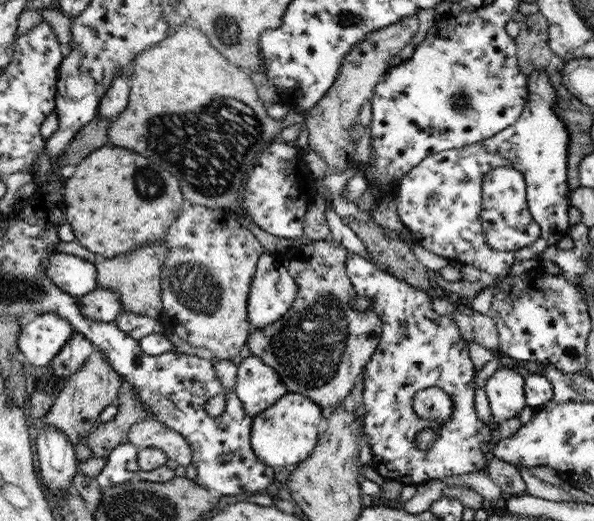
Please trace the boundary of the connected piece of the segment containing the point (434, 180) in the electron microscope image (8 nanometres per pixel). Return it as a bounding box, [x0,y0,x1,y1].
[396,69,570,276]

